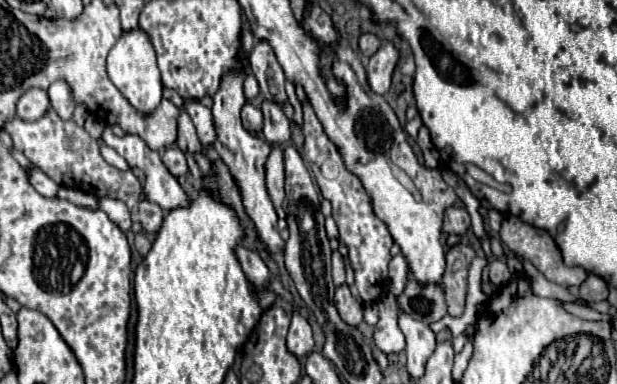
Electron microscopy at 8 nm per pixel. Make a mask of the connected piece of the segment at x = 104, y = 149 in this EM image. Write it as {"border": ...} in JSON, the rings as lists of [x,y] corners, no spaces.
{"border":[[[105,143],[100,146],[100,152],[102,157],[114,167],[119,170],[129,170],[129,165],[123,157],[121,157],[114,149],[109,148]]]}

